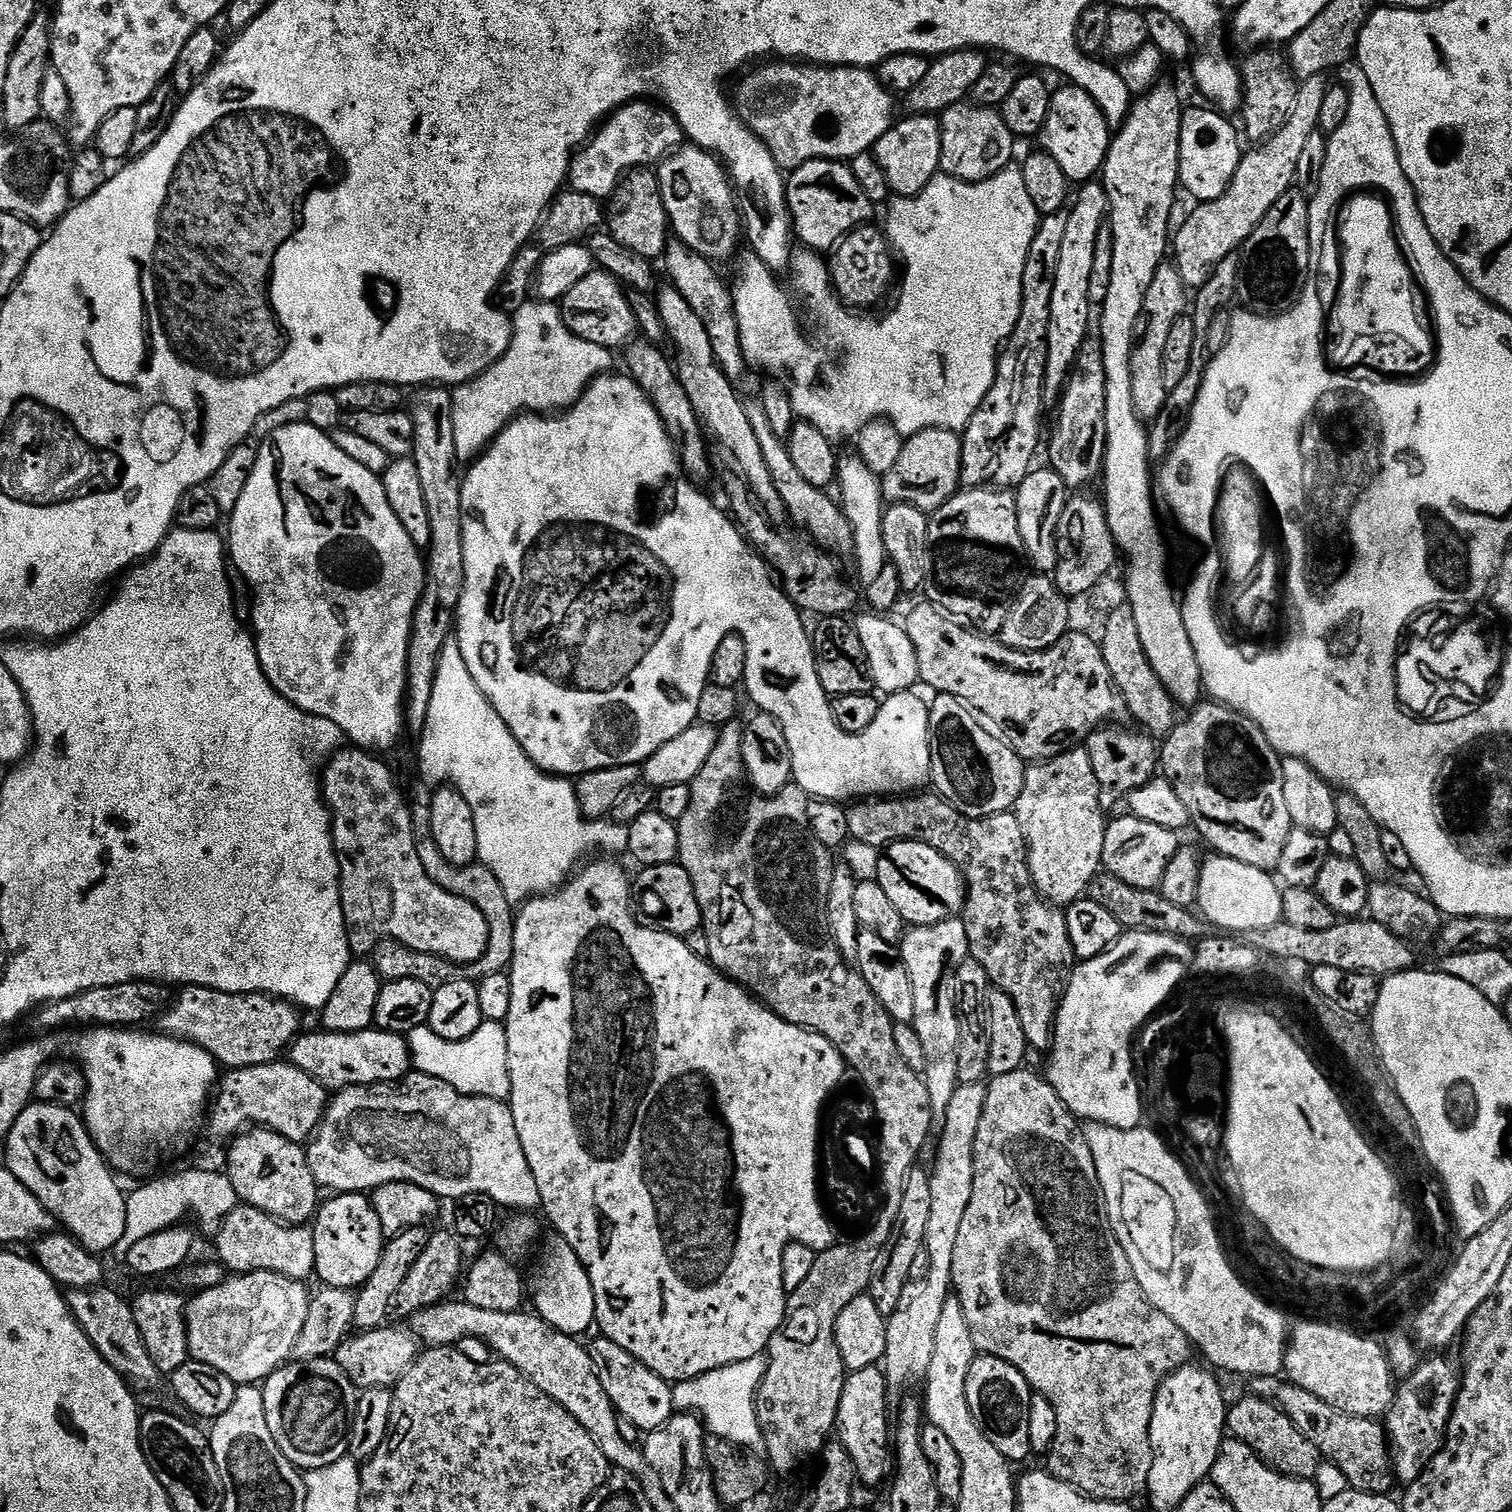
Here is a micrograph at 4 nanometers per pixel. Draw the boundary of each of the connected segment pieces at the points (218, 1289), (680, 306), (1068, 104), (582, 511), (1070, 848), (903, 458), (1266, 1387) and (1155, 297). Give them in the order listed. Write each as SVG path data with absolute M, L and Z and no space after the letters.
M246 1272L233 1275L224 1281L223 1284L214 1286L212 1289L197 1291L186 1304L186 1319L188 1321L188 1355L198 1362L206 1362L206 1366L214 1366L214 1370L222 1370L226 1378L230 1378L237 1386L256 1386L267 1380L271 1372L276 1371L281 1364L285 1363L295 1353L298 1336L302 1334L302 1326L306 1326L306 1316L310 1314L312 1296L308 1292L309 1285L302 1280L291 1280L282 1274L273 1272Z
M675 286L661 287L655 293L656 309L664 323L667 339L676 347L674 367L676 376L682 382L682 390L686 390L686 398L690 398L690 406L694 406L696 416L713 441L717 440L730 455L736 459L739 475L744 477L748 491L756 497L768 514L768 519L780 522L785 519L784 503L774 486L774 478L770 478L770 470L766 466L766 458L762 458L762 446L758 446L758 437L754 435L754 426L750 426L750 418L745 401L740 401L736 393L737 385L729 380L728 375L716 365L714 346L710 346L710 337L706 334L706 326L698 314L690 307L690 302L682 298Z
M1075 86L1067 87L1057 87L1053 91L1050 114L1046 114L1046 122L1040 131L1038 143L1042 151L1050 154L1050 158L1054 158L1058 166L1062 166L1068 181L1088 182L1095 177L1092 176L1095 172L1097 175L1103 169L1108 148L1112 145L1113 133L1098 102L1094 102L1094 98L1090 98L1086 90Z
M605 374L597 376L589 384L588 389L580 395L580 400L571 408L561 411L559 414L521 414L512 423L507 424L500 431L495 440L484 449L482 455L471 465L472 468L463 473L462 476L462 546L464 547L464 557L466 558L466 582L464 583L464 593L460 599L460 604L456 607L456 626L454 629L454 642L462 650L462 658L474 678L478 682L478 690L484 692L484 696L492 705L497 714L506 722L506 726L514 734L514 738L522 746L522 750L542 772L561 778L579 778L587 772L594 770L606 770L607 768L617 768L618 766L630 766L631 764L643 765L644 761L649 760L659 748L666 746L670 738L678 738L682 730L686 730L691 724L697 723L698 701L702 699L702 690L710 683L710 673L712 670L712 659L714 650L718 650L718 642L726 638L732 632L739 632L745 640L749 641L753 649L768 648L768 668L772 673L768 676L768 697L764 700L763 711L769 716L773 716L777 722L784 727L786 742L790 746L790 758L792 759L792 779L803 792L807 792L809 797L818 800L834 800L837 802L856 802L861 798L900 798L905 794L916 794L929 787L932 779L932 735L930 734L930 722L928 721L929 705L920 696L915 696L915 691L894 693L880 705L880 713L876 719L874 730L867 732L847 732L842 730L842 726L836 724L836 719L832 713L832 700L827 692L824 691L822 682L818 678L816 669L816 649L813 637L810 635L810 628L804 625L805 617L799 608L793 604L791 598L784 593L783 587L774 579L764 559L760 557L748 543L743 532L734 523L733 517L729 515L723 507L716 508L716 504L704 492L699 492L697 485L689 480L684 468L680 464L680 453L660 417L655 405L646 393L640 389L638 382L627 374L612 376Z
M1072 748L1053 760L1036 762L1025 771L1022 794L1016 800L1015 814L1022 822L1028 843L1028 865L1036 889L1049 904L1067 906L1085 899L1092 879L1101 875L1104 863L1104 829L1106 810L1100 804L1100 787L1094 776L1090 754L1083 748Z
M945 428L922 430L907 437L894 470L882 477L884 499L889 505L915 504L926 513L937 512L951 496L961 491L962 448L964 441L959 435Z
M1258 1376L1251 1381L1251 1395L1271 1400L1287 1414L1318 1446L1321 1457L1327 1463L1338 1466L1342 1474L1346 1474L1349 1489L1369 1492L1370 1495L1391 1493L1394 1485L1394 1469L1392 1467L1392 1449L1388 1442L1385 1425L1376 1418L1358 1418L1345 1412L1339 1412L1334 1406L1322 1402L1318 1394L1310 1394L1310 1390L1302 1390L1302 1386L1289 1382L1280 1376Z
M1175 263L1161 264L1154 274L1154 282L1150 282L1150 290L1146 290L1142 331L1132 345L1130 358L1134 410L1138 410L1140 419L1145 422L1155 422L1162 406L1166 406L1166 398L1170 390L1166 386L1166 373L1162 371L1162 358L1166 355L1166 342L1170 339L1170 330L1174 327L1174 322L1178 322L1181 316L1185 315L1189 304L1189 289L1182 282L1182 274L1177 270Z

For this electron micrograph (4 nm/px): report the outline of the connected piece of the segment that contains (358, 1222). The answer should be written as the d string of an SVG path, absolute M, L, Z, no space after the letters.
M342 1192L319 1205L314 1217L315 1279L330 1288L359 1290L378 1270L386 1233L371 1199L363 1192Z

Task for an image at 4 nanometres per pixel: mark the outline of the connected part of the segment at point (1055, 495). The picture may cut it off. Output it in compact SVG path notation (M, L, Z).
M1050 466L1037 467L1028 473L1018 489L1015 491L1016 513L1018 514L1018 528L1022 530L1024 555L1027 563L1032 564L1037 573L1055 573L1056 563L1060 557L1060 550L1056 538L1056 531L1062 522L1064 507L1070 499L1068 483Z

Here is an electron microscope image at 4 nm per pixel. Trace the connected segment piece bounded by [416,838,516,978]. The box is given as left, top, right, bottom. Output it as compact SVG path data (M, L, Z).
M431 838L417 839L416 845L418 846L418 858L422 858L422 866L426 866L426 874L430 874L430 878L434 878L434 882L438 882L438 886L442 886L450 894L466 898L474 906L478 906L478 910L482 910L482 914L492 925L490 954L483 956L477 964L471 965L471 975L480 978L491 971L505 971L511 965L514 954L516 921L514 905L511 900L506 898L506 890L502 890L502 882L498 882L495 874L479 862L465 868L451 864L442 856L442 850Z

